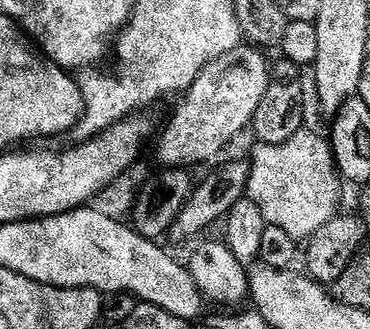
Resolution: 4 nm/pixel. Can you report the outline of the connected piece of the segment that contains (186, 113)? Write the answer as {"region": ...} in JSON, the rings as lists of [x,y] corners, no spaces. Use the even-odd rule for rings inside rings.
{"region":[[[239,47],[208,62],[190,90],[177,102],[178,110],[171,115],[158,141],[158,157],[163,166],[202,165],[220,156],[245,129],[247,132],[251,128],[256,107],[260,107],[260,99],[264,99],[272,80],[265,56],[261,48]]]}

